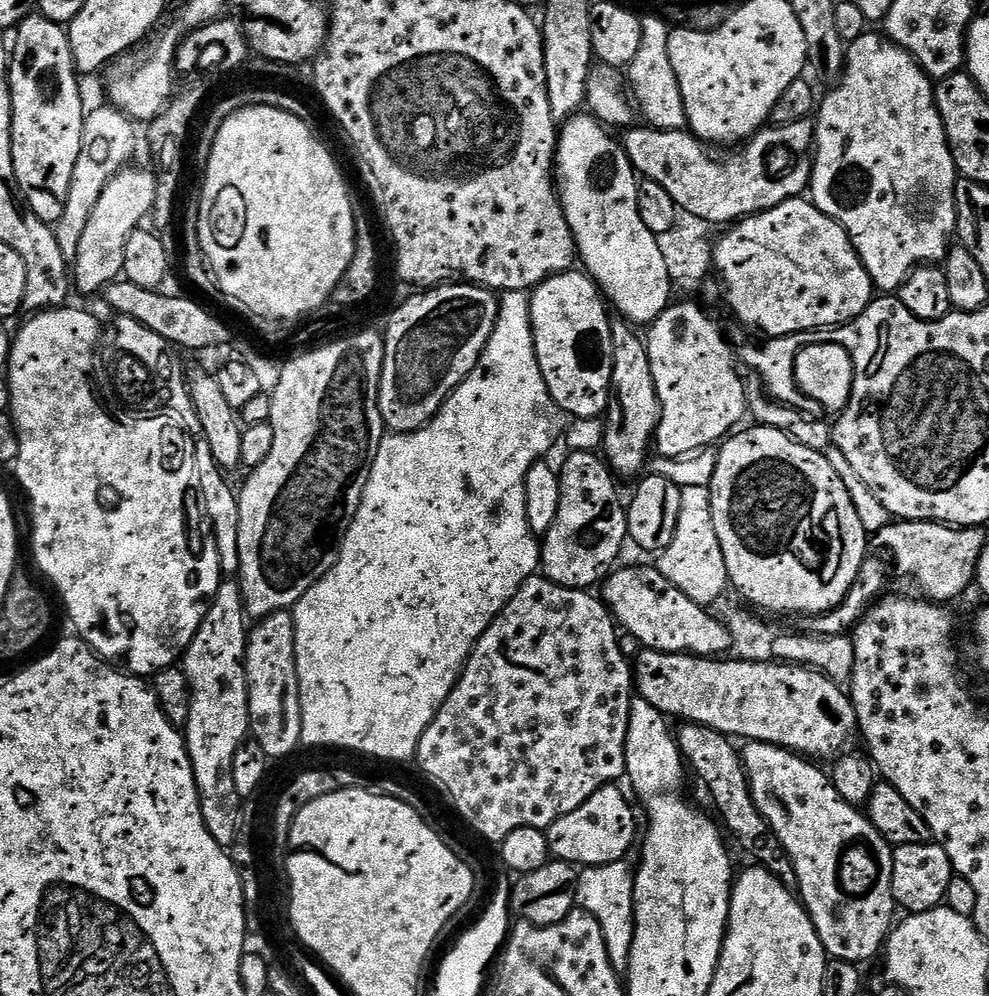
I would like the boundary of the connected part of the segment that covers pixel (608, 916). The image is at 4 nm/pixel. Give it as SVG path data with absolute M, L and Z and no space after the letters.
M627 859L602 866L584 868L576 878L576 902L589 912L602 926L602 938L606 938L606 954L610 954L610 966L618 974L627 973L630 946L634 942L634 875L633 865Z

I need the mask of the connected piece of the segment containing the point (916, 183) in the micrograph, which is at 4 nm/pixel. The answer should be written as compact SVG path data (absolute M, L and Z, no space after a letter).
M869 30L865 32L862 38L858 38L853 44L847 45L843 73L838 83L833 87L837 88L825 100L823 97L819 101L818 111L814 116L816 147L812 161L810 199L818 210L822 210L822 214L834 218L848 231L850 242L854 246L862 266L866 266L873 285L881 293L892 294L904 285L904 281L915 268L939 265L947 256L948 249L956 236L956 181L958 173L952 151L948 145L940 111L936 109L936 93L933 81L923 72L920 63L909 52L899 48L893 40L888 39L887 35L877 32Z

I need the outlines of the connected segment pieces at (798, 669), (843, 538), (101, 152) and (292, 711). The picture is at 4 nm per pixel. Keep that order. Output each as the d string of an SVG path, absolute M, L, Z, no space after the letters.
M644 648L636 660L634 656L634 688L643 703L658 710L665 718L677 716L680 722L700 724L729 738L741 736L744 742L777 744L805 758L835 757L849 747L848 739L858 732L851 695L820 671L801 664L709 658L687 652L659 652Z
M763 426L751 427L745 432L737 431L735 434L729 435L719 445L714 478L710 485L714 530L718 530L718 542L722 542L722 558L726 558L726 570L731 587L737 588L753 604L748 603L753 609L765 608L768 612L785 612L786 615L793 616L793 618L818 616L822 612L829 612L831 608L836 608L841 604L846 598L850 586L854 586L864 561L864 555L868 553L870 534L862 526L862 522L858 518L858 510L854 510L854 502L850 498L842 478L834 470L834 466L830 466L827 455L823 451L802 446L796 440L790 439L782 430Z
M105 106L96 108L84 117L82 130L82 150L78 154L78 166L74 166L74 178L70 178L70 194L66 198L64 213L54 225L58 246L62 246L62 254L69 262L75 261L78 254L78 242L82 242L82 233L86 230L86 222L90 222L90 214L94 214L94 206L98 206L98 198L102 198L102 190L106 190L109 182L119 172L129 167L132 151L136 148L136 128L129 117L119 108Z
M291 611L271 612L269 616L257 619L251 625L248 645L244 651L244 673L248 679L248 726L251 739L266 750L269 758L288 756L295 748L301 747L302 706L298 686L298 666L296 665L296 627Z

